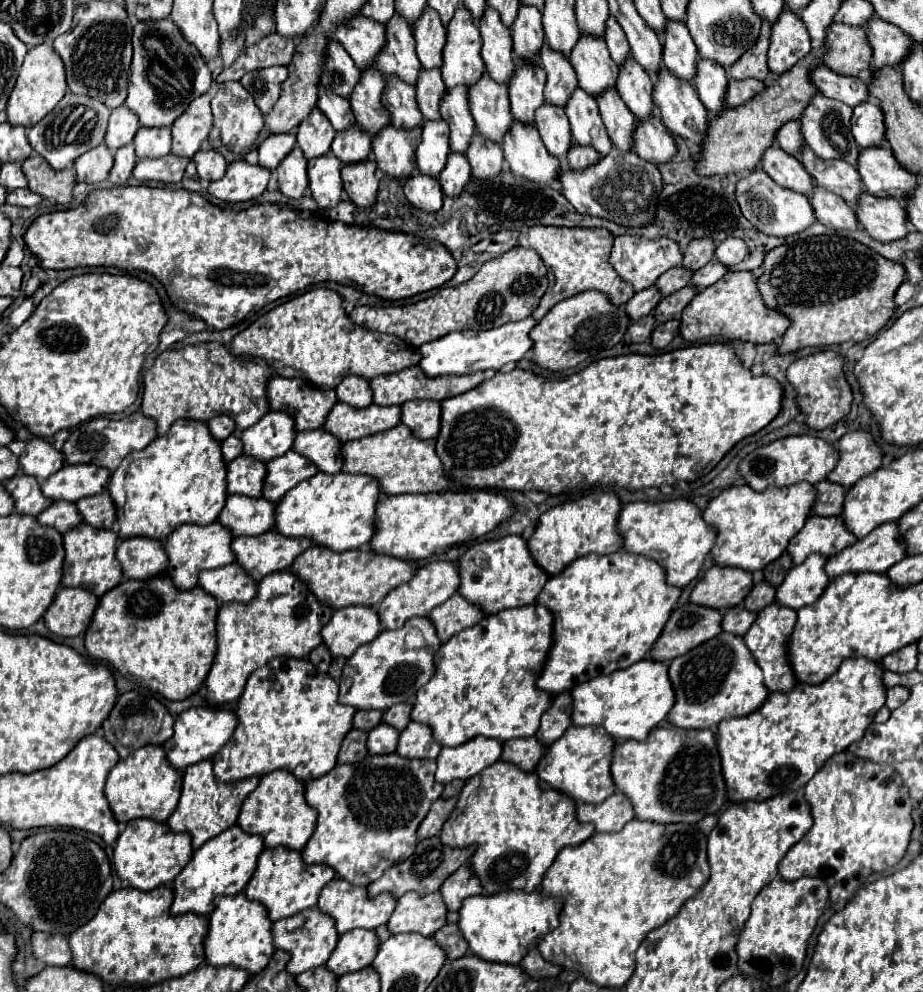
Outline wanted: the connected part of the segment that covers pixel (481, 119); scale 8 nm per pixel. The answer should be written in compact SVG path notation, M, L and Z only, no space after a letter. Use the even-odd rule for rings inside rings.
M483 73L481 79L469 87L467 99L477 131L485 135L485 139L501 143L509 123L513 121L507 87L493 81L489 73Z

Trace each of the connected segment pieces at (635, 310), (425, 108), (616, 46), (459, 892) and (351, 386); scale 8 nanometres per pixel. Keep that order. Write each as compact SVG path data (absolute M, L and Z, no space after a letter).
M649 287L649 289L637 291L637 293L629 299L629 303L627 303L629 317L631 317L633 321L637 321L637 319L649 315L649 313L657 307L657 303L659 303L661 299L663 299L663 295L661 295L661 291L659 291L657 287Z
M437 67L435 69L421 69L415 89L417 89L417 103L419 103L423 117L429 121L439 119L441 117L439 115L439 101L447 89L441 79L441 71Z
M609 15L607 23L605 23L605 41L611 53L611 59L621 65L625 61L625 57L629 55L629 43L625 39L625 33L621 31L621 25L617 23L617 19L613 15Z
M465 865L461 867L461 871L455 871L449 879L445 879L445 883L441 885L441 893L449 911L459 911L463 899L483 893L483 887L471 867Z
M345 377L341 385L337 385L337 397L343 403L349 403L353 407L369 407L373 403L373 393L369 387L369 379L365 377Z

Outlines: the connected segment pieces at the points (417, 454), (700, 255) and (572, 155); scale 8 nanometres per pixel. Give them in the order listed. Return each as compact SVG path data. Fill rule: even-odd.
M403 423L389 431L349 441L343 445L341 453L345 459L345 473L363 473L377 477L381 481L381 491L387 495L445 491L449 483L443 463L435 453L435 439L417 439Z
M705 237L705 239L693 239L687 245L687 251L683 253L683 267L689 267L693 271L701 269L703 265L707 265L715 253L715 243L713 239Z
M571 143L569 151L567 151L567 161L569 161L569 167L573 169L585 169L593 163L597 163L601 159L601 155L595 151L595 147L583 147L579 143Z

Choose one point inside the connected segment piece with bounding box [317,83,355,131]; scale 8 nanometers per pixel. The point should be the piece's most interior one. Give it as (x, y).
(336, 108)

